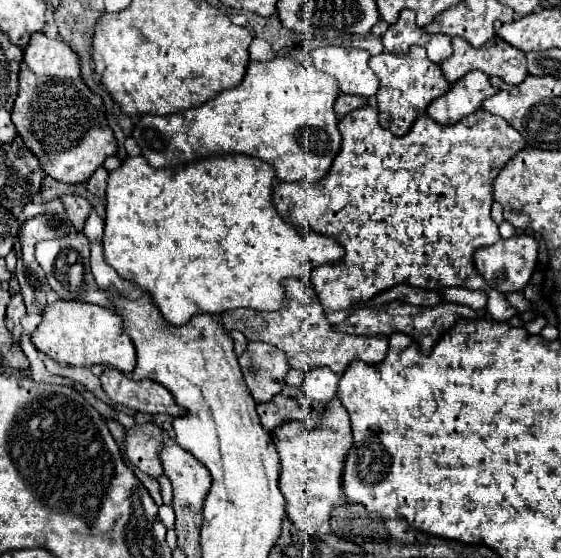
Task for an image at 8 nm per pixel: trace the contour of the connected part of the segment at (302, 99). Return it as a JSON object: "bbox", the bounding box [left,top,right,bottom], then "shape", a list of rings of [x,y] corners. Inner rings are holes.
{"bbox":[132,58,342,182],"shape":[[[272,58],[268,62],[250,62],[244,80],[236,88],[224,90],[200,106],[180,110],[168,116],[146,114],[136,124],[132,136],[138,142],[142,156],[154,168],[174,168],[180,164],[190,164],[194,160],[234,152],[270,162],[276,170],[278,180],[282,182],[318,182],[328,176],[330,166],[342,144],[342,136],[338,132],[338,118],[334,114],[334,102],[338,98],[338,92],[340,90],[336,78],[316,68],[306,68],[296,60]]]}

